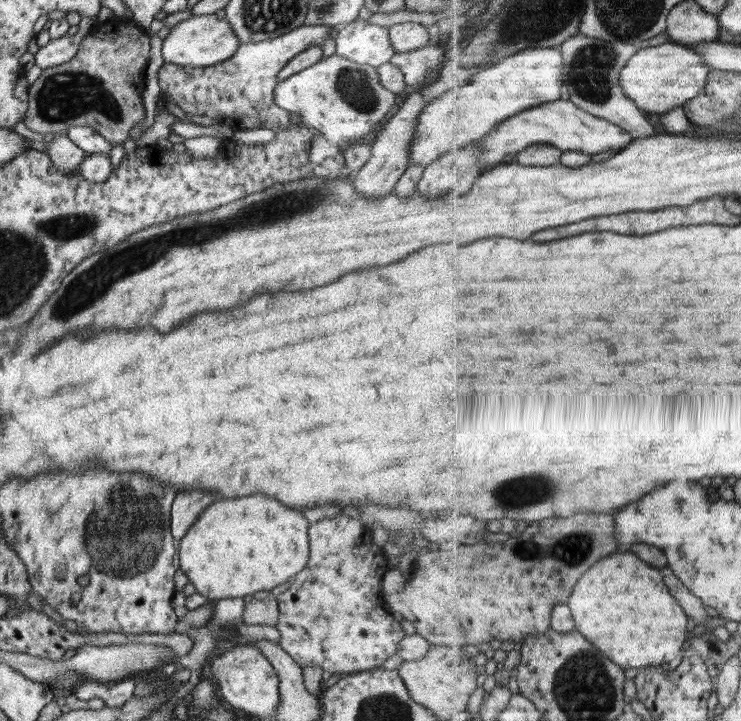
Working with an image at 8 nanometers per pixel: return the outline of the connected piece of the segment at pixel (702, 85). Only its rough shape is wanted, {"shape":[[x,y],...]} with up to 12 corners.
{"shape":[[690,45],[640,49],[622,69],[628,96],[669,113],[699,97],[714,68]]}

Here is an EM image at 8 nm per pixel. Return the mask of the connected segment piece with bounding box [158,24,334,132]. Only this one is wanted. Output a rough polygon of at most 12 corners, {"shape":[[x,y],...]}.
{"shape":[[334,26],[241,43],[212,66],[163,63],[161,94],[236,129],[288,129],[277,74]]}

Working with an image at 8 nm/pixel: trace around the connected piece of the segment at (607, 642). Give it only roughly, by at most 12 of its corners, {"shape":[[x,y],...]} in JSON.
{"shape":[[633,551],[569,600],[626,668],[684,661],[691,616]]}

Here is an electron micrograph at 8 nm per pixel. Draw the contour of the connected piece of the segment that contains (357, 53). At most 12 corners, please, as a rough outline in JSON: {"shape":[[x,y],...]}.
{"shape":[[339,27],[336,55],[377,68],[394,53],[388,27]]}

